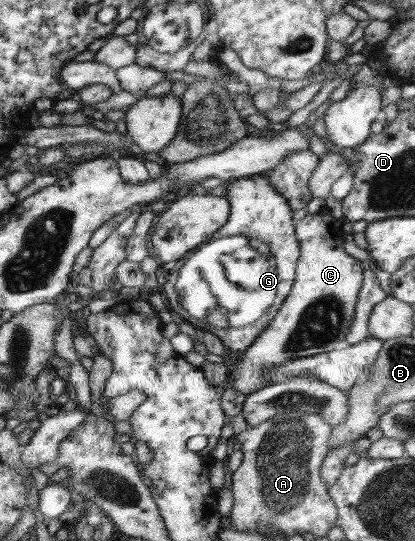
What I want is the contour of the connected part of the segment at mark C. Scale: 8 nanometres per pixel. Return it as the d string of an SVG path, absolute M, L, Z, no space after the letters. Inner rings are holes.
M322 208L296 220L295 235L300 245L292 290L270 324L245 350L233 371L234 388L246 395L269 384L269 370L283 362L346 347L345 336L355 317L356 303L363 281L362 262L338 245L339 225L329 209Z

